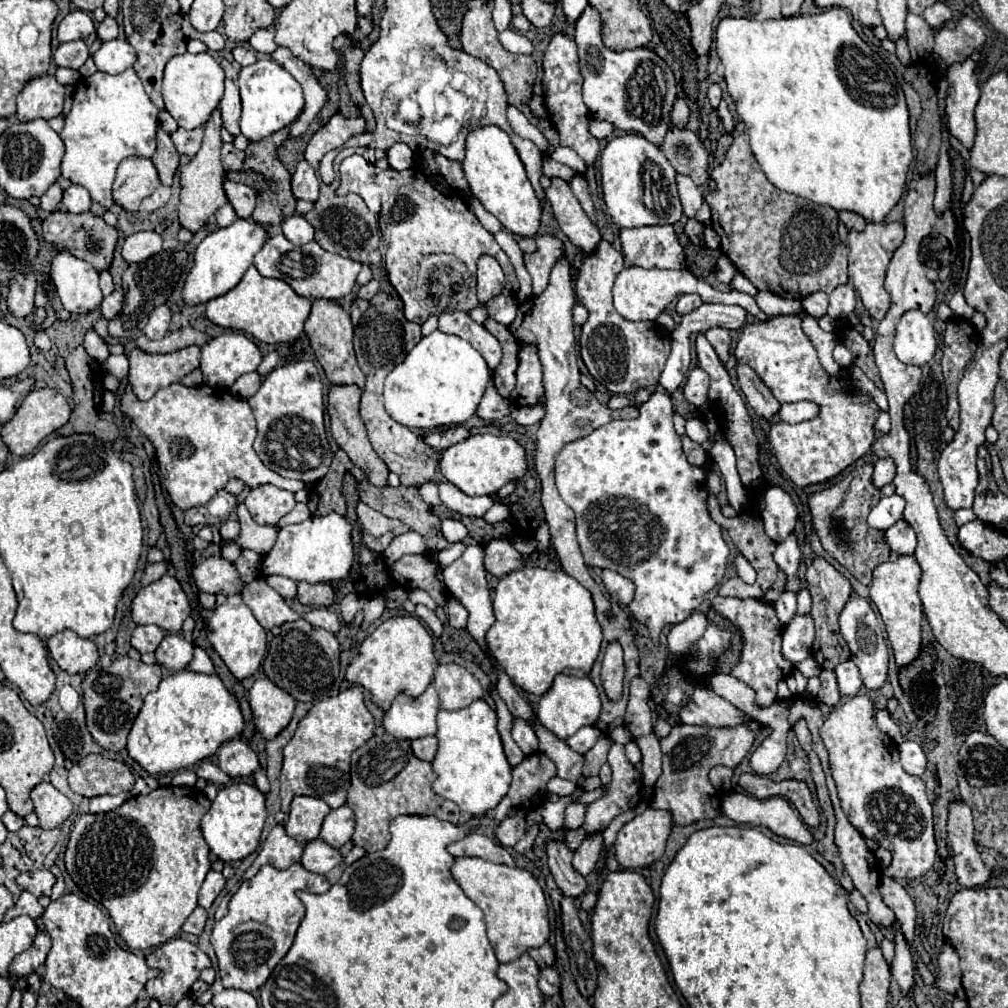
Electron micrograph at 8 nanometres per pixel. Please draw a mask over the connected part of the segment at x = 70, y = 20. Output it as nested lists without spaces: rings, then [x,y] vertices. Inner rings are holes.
[[[72,9],[58,25],[58,41],[76,41],[76,39],[86,39],[90,33],[94,33],[94,21],[92,15],[80,9]]]

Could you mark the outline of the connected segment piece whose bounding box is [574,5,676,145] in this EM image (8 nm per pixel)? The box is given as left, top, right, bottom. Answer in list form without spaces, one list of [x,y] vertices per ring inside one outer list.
[[[588,5],[576,21],[574,41],[578,45],[578,65],[582,73],[582,97],[596,119],[604,119],[618,129],[636,131],[654,145],[660,145],[668,127],[670,111],[676,101],[676,81],[670,67],[650,49],[612,51],[604,47],[600,35],[600,13]]]

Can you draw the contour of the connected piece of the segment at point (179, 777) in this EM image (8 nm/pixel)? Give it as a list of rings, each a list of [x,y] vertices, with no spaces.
[[[182,769],[172,777],[172,783],[178,787],[192,787],[196,783],[196,779],[198,779],[198,775],[192,769]]]

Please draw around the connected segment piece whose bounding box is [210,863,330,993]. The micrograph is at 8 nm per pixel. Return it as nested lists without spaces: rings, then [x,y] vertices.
[[[298,863],[282,871],[272,865],[264,865],[252,879],[240,883],[228,903],[228,913],[216,921],[210,939],[220,961],[220,979],[226,989],[240,989],[248,993],[260,989],[276,963],[288,953],[296,929],[304,919],[304,903],[296,895],[298,889],[326,893],[330,883],[324,875],[312,873]]]

